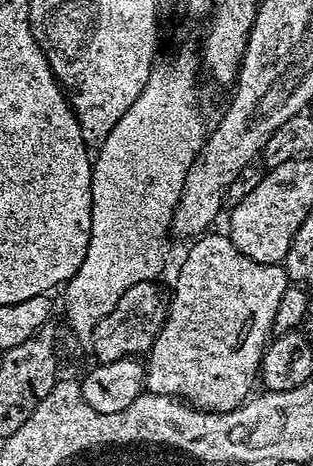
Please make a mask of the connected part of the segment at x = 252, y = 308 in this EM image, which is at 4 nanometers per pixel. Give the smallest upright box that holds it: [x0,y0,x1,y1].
[144,232,290,412]

